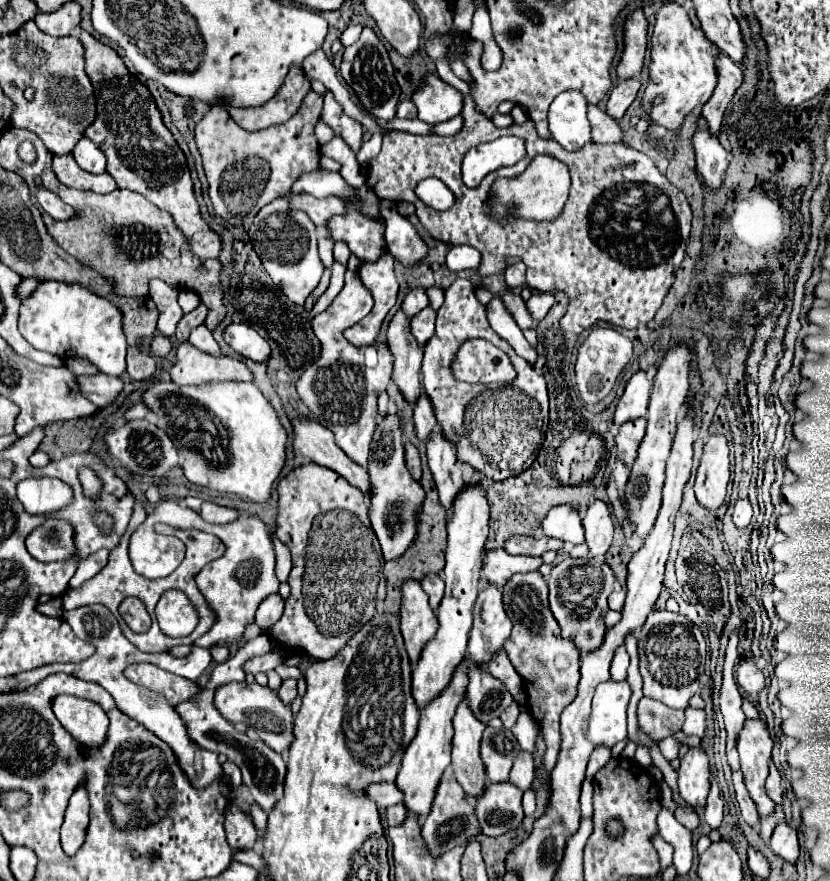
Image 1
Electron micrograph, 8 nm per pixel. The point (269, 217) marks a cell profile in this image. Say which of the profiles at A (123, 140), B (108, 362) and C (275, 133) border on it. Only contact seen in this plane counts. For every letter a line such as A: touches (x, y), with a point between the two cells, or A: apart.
A: apart
B: apart
C: touches (281, 196)

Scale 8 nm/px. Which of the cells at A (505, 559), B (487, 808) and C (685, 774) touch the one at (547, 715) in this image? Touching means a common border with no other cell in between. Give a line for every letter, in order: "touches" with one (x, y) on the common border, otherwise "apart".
A: touches (518, 574)
B: apart
C: apart

